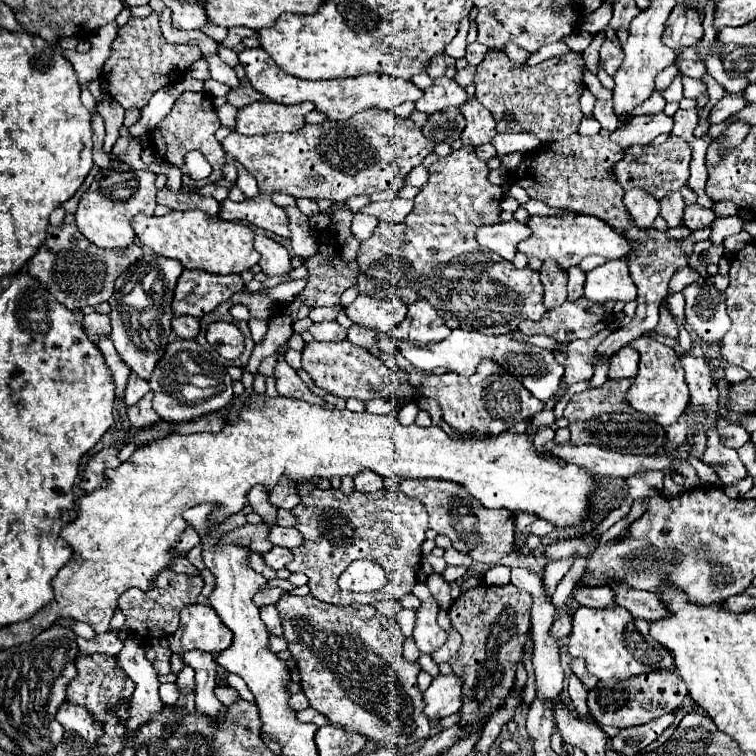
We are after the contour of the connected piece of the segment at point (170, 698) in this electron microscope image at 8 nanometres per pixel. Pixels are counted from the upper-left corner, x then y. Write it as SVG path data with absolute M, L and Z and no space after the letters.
M166 683L160 687L160 699L164 705L174 705L178 701L180 693L176 689L176 683Z

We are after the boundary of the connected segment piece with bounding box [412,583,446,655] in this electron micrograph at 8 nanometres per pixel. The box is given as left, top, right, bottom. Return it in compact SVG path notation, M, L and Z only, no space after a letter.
M416 583L412 593L422 601L416 611L416 625L414 625L414 639L422 653L434 653L446 641L446 631L440 629L436 615L440 611L438 603L432 599L428 587L424 583Z

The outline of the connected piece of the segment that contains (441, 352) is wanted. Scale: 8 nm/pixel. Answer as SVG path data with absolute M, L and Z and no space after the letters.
M454 329L452 335L440 343L430 343L424 347L412 347L412 343L408 341L396 341L400 345L402 355L418 369L422 371L432 371L436 367L444 367L452 373L458 375L472 375L476 371L476 367L480 365L482 359L490 359L494 363L498 363L500 367L504 367L510 375L516 377L524 377L524 387L540 401L548 401L560 385L560 379L564 375L564 365L560 365L554 355L546 349L538 349L538 347L530 347L526 343L522 343L520 339L512 339L512 335L500 335L500 337L492 337L492 335L484 335L480 331L464 331L464 329Z

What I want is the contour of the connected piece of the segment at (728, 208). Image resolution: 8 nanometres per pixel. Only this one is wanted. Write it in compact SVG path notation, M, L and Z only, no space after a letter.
M718 202L713 209L716 217L737 215L738 208L730 202Z

